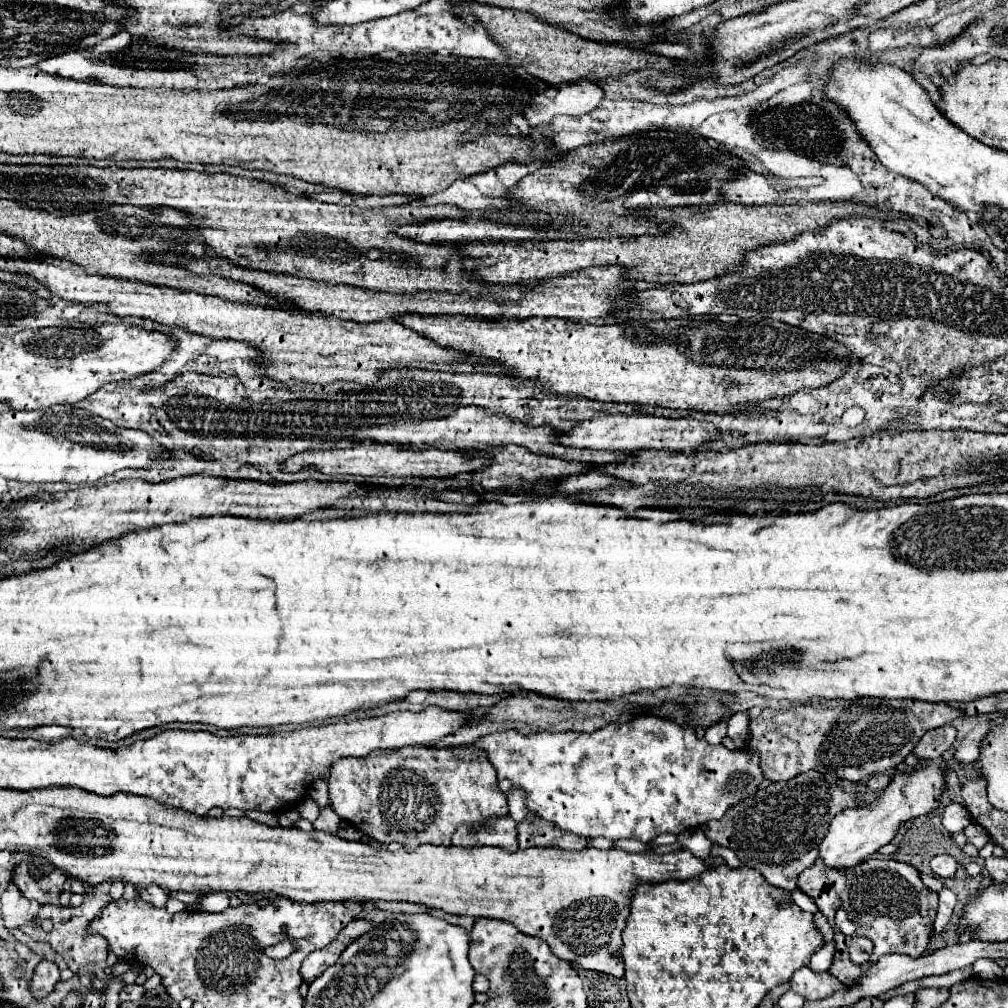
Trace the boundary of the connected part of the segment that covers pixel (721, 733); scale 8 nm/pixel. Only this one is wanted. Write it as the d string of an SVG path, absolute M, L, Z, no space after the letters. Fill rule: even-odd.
M717 723L717 725L713 725L713 727L707 729L705 741L711 743L711 745L719 745L725 739L725 735L727 735L727 725L725 723Z

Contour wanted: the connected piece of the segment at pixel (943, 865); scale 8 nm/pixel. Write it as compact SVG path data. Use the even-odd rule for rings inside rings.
M937 855L937 857L931 859L931 869L933 869L933 875L935 877L947 879L947 877L953 877L955 875L957 861L951 855Z

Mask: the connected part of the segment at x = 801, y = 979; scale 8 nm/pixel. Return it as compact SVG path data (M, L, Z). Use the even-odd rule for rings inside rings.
M809 967L797 969L791 977L791 989L803 995L807 1001L821 1001L835 991L843 989L843 985L831 973L813 973Z

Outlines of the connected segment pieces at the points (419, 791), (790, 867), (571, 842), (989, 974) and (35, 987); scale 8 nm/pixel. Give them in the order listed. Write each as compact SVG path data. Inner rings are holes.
M459 745L447 749L429 747L401 747L401 749L377 749L367 757L343 759L331 767L329 773L329 799L335 805L335 813L351 823L361 833L375 841L389 845L401 843L407 849L415 849L421 843L451 845L451 835L461 823L475 825L489 817L505 817L509 813L507 797L497 787L495 767L487 761L487 751L477 745Z
M809 771L809 773L801 773L801 775L793 777L791 781L781 781L767 789L759 789L755 795L747 797L747 801L733 805L721 819L705 823L701 829L709 841L735 851L735 855L739 857L739 861L743 865L761 871L763 877L771 885L781 887L785 891L795 891L797 877L807 867L811 867L813 861L817 859L817 847L823 841L831 819L845 807L857 807L857 805L861 805L861 803L855 801L855 795L847 795L841 787L837 787L835 781L829 781L823 775L817 775L817 771Z
M535 815L535 821L521 821L517 825L519 831L519 849L527 847L561 847L561 849L585 849L587 839L575 837L573 833L567 833L559 829L557 825L551 825L549 821L539 819Z
M977 959L973 963L973 971L975 971L977 977L983 977L983 979L1003 977L1003 969L993 959Z
M43 959L37 967L35 967L35 973L33 973L33 979L31 979L31 993L33 997L39 1001L43 997L47 997L55 985L59 981L59 969L53 961L47 961Z

